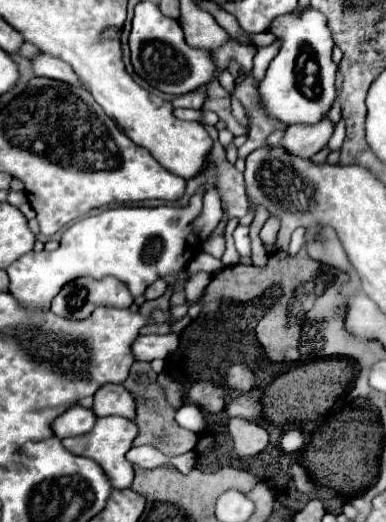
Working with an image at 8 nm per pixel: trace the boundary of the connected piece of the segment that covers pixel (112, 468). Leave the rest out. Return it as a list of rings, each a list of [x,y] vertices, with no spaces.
[[[107,416],[107,418],[97,418],[95,428],[91,432],[87,432],[83,436],[75,436],[75,438],[63,438],[61,444],[77,456],[87,456],[87,458],[93,458],[95,462],[103,464],[103,470],[109,474],[113,488],[123,490],[123,488],[131,486],[133,474],[135,474],[133,464],[125,458],[125,454],[133,446],[133,440],[135,440],[137,434],[139,434],[139,428],[133,420],[127,420],[127,418],[121,418],[121,416]]]

